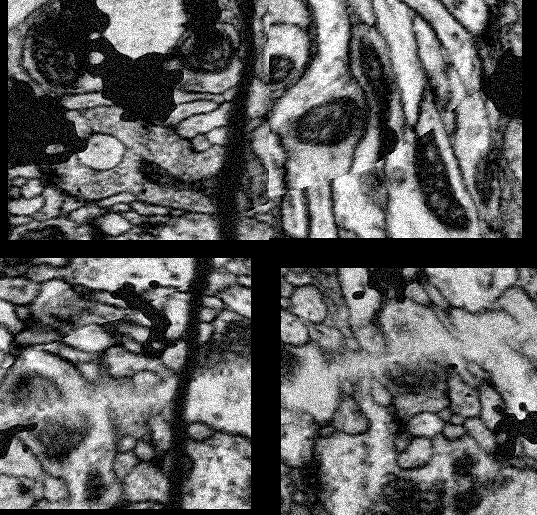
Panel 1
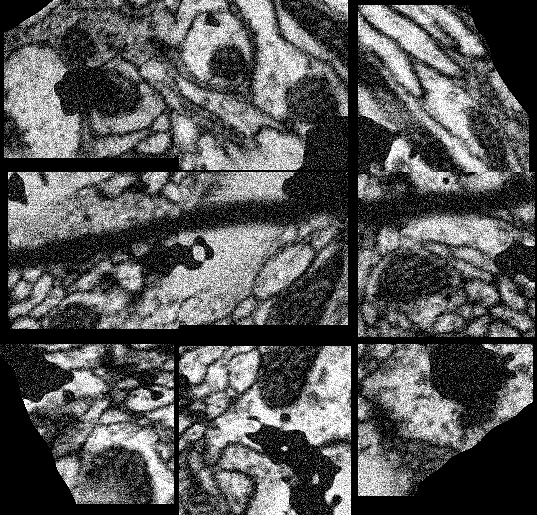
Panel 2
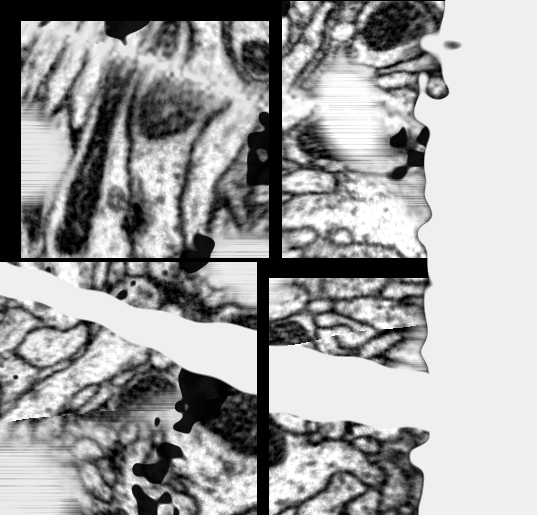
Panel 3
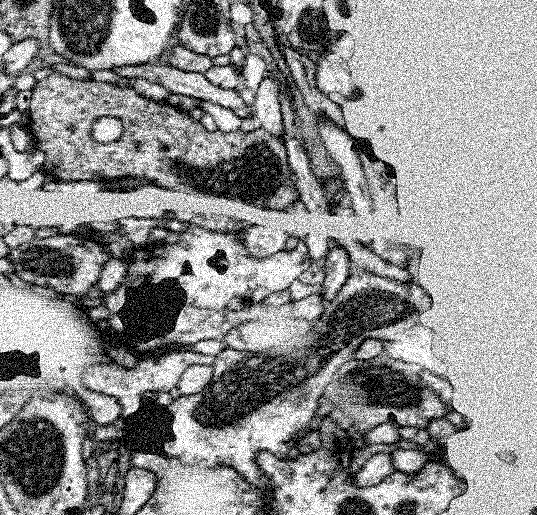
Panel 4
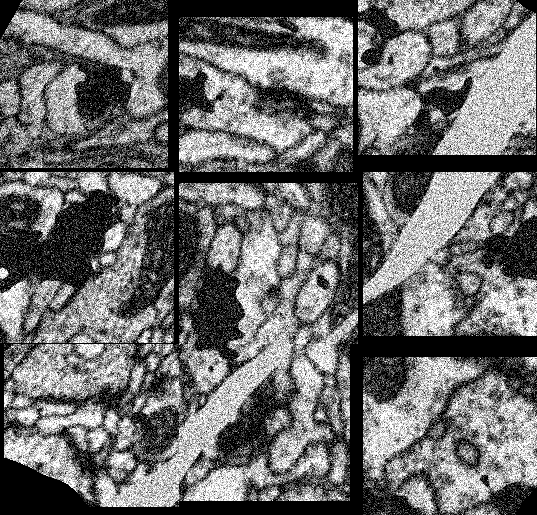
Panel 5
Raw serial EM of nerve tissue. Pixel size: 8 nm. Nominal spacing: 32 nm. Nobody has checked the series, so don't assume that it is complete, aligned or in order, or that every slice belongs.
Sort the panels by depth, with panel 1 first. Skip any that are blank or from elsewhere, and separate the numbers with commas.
1, 3, 2, 5, 4

